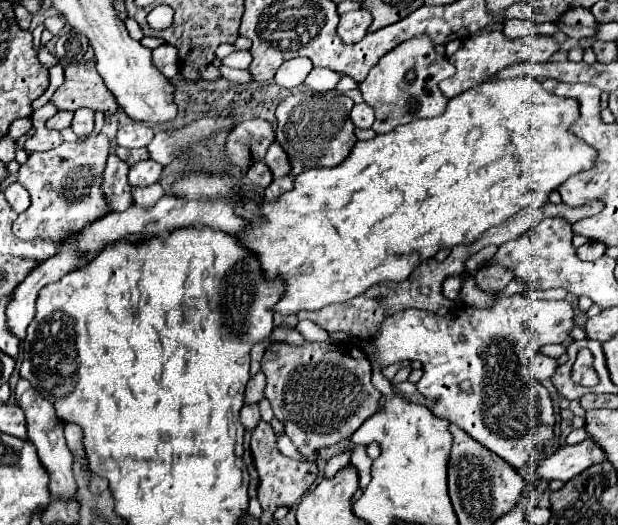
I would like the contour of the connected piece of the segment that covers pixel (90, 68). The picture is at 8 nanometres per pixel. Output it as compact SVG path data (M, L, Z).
M79 63L65 67L65 83L53 93L51 103L57 109L75 111L77 107L89 107L93 111L113 113L117 101L105 87L95 63Z

